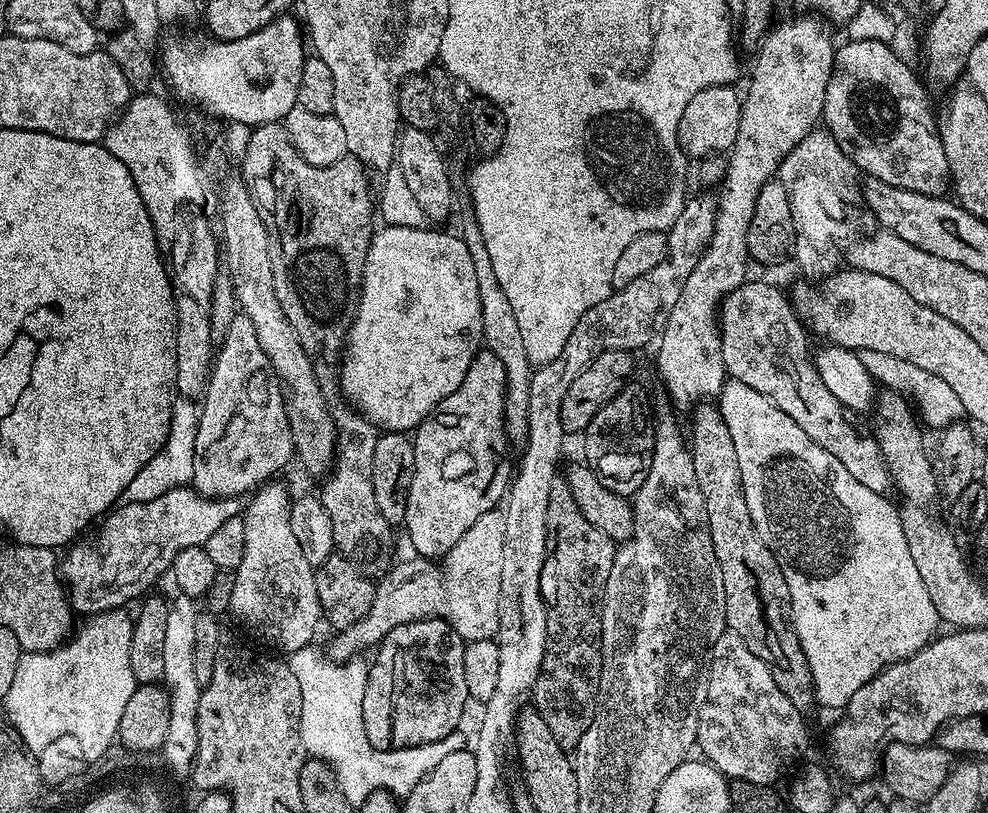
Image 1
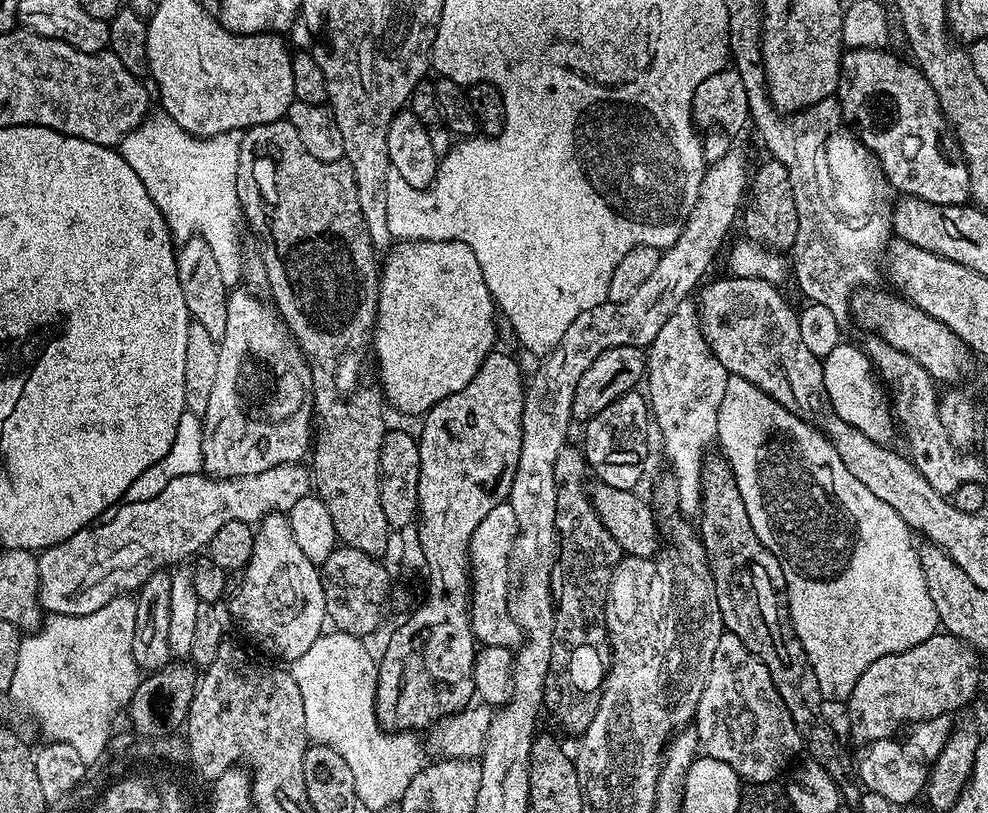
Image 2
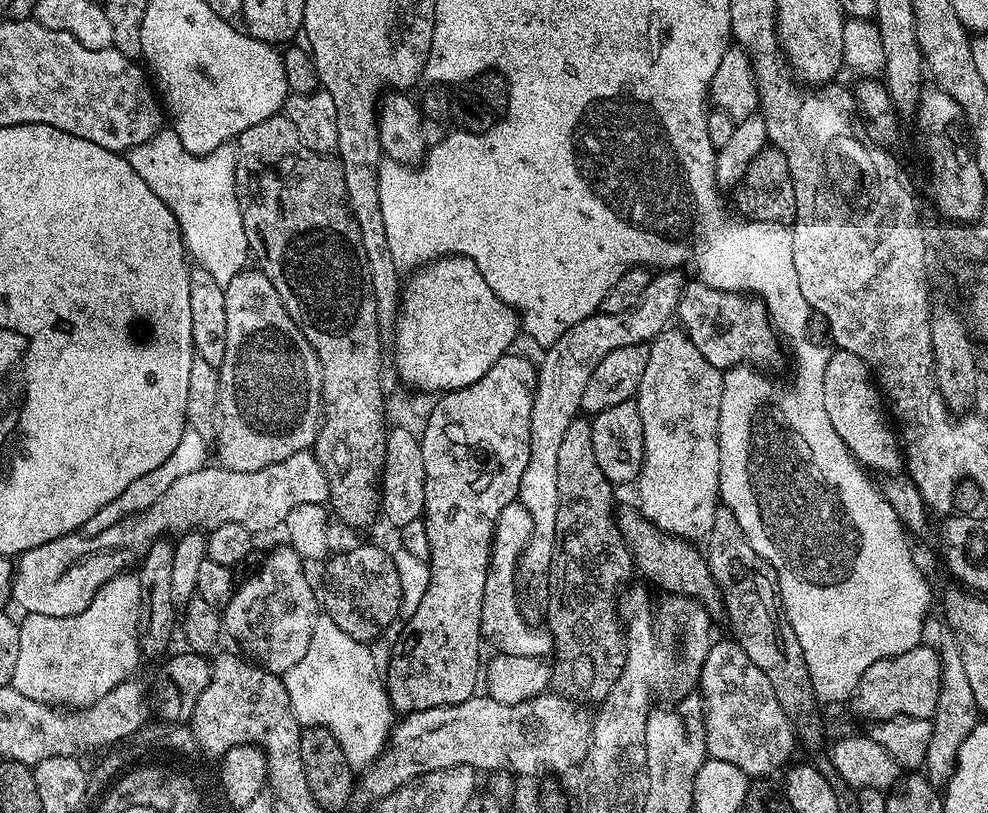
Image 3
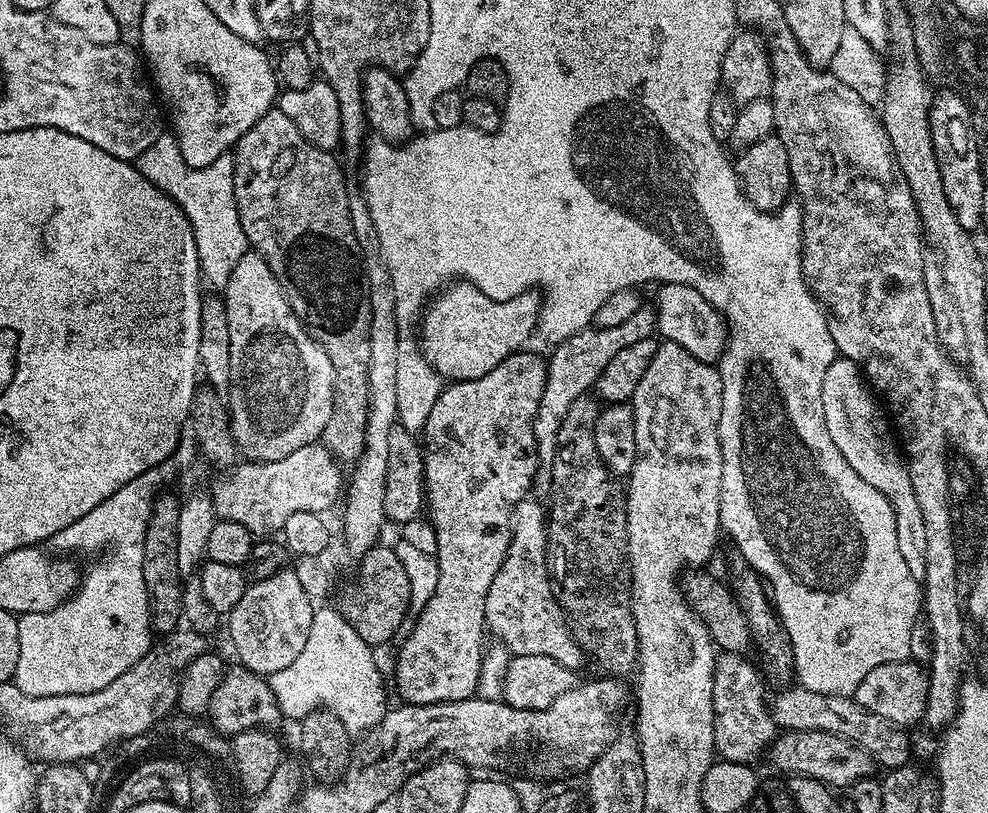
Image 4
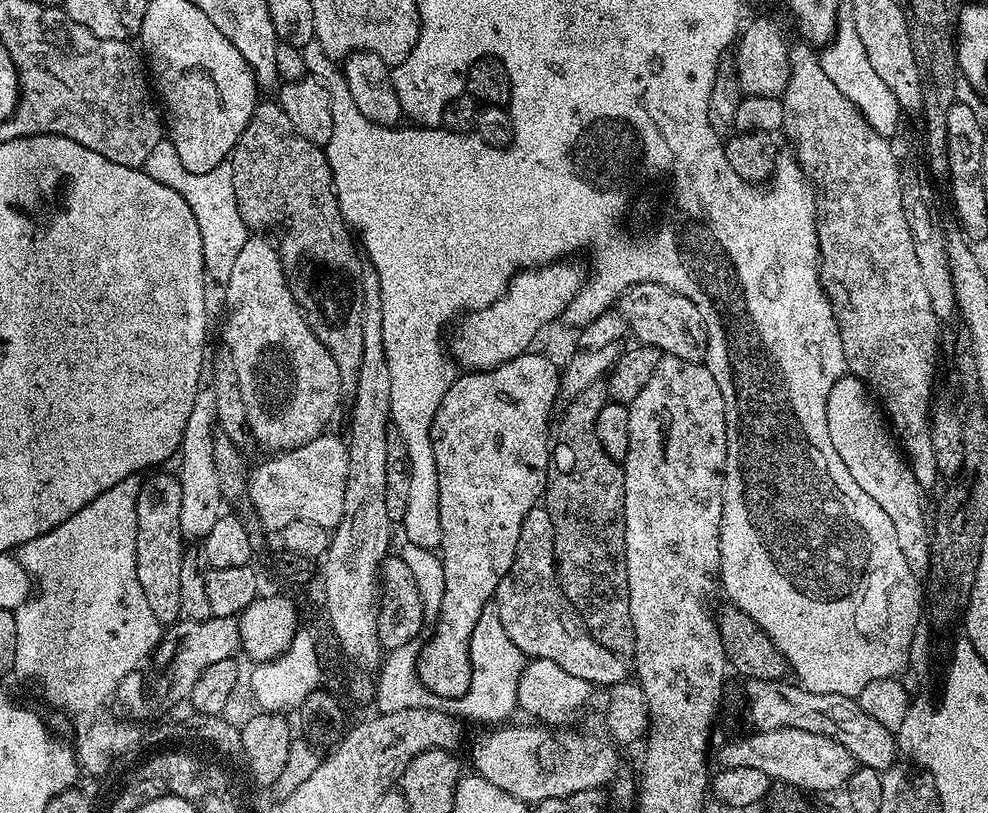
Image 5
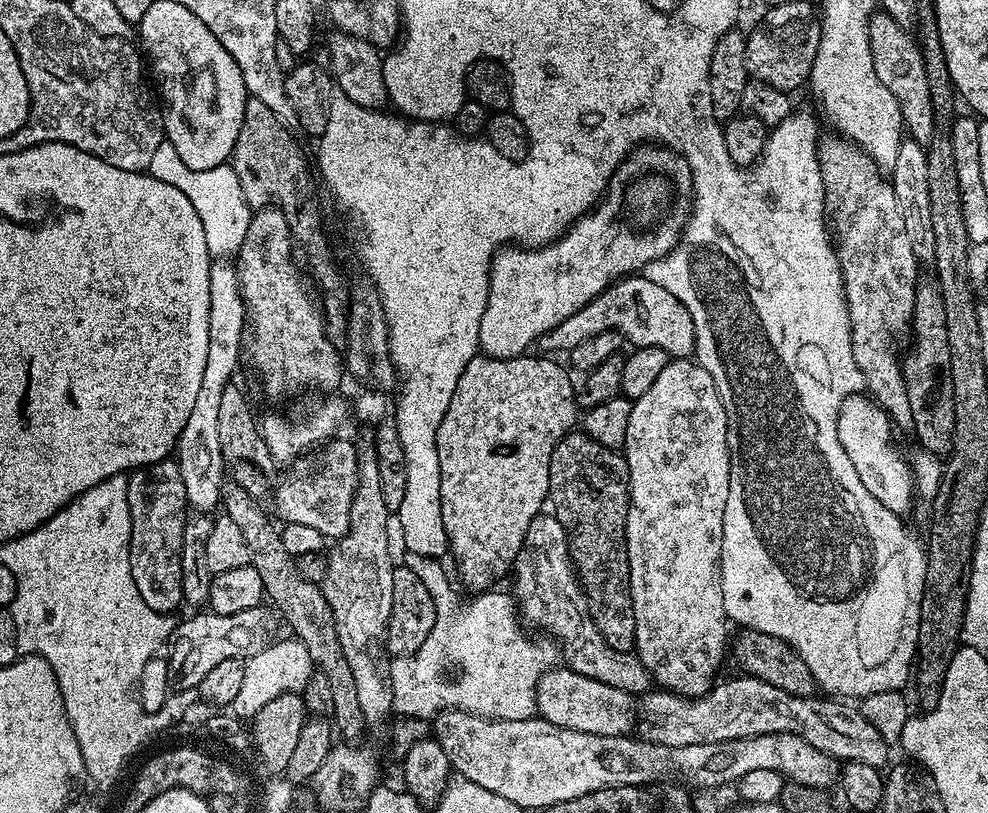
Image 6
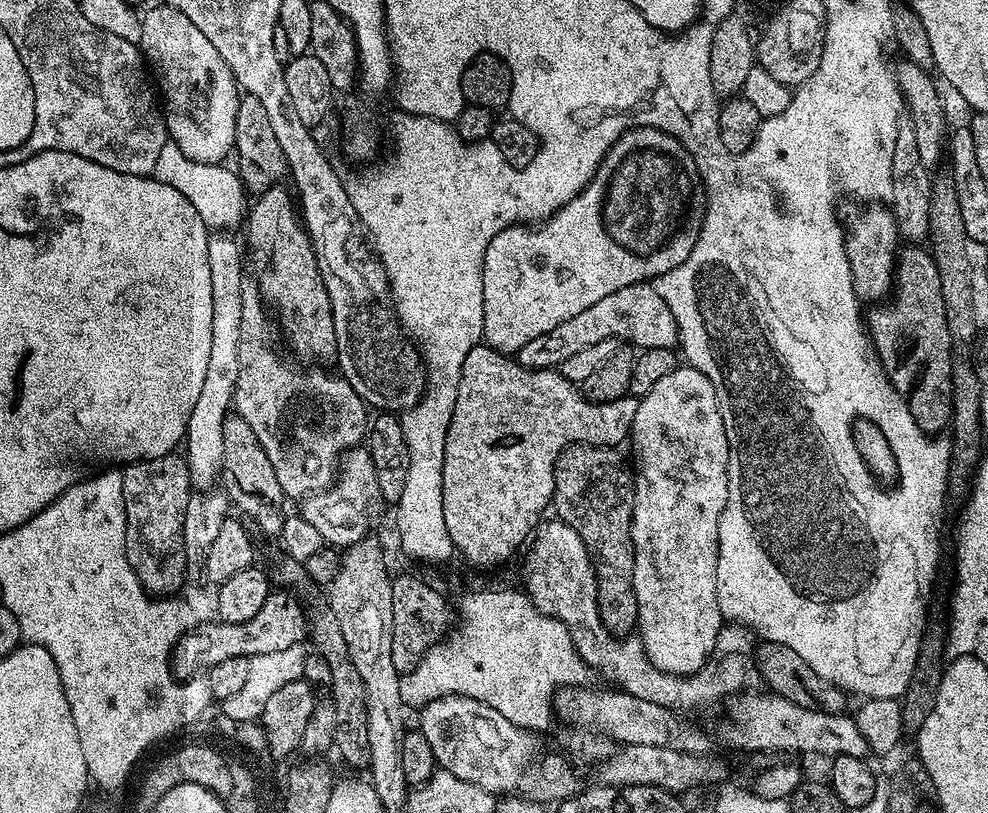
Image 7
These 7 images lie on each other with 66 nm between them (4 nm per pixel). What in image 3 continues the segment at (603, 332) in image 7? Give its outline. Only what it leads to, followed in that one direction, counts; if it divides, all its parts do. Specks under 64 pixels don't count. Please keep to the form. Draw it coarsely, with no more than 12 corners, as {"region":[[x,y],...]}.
{"region":[[685,283],[675,319],[721,370],[770,363],[763,300]]}

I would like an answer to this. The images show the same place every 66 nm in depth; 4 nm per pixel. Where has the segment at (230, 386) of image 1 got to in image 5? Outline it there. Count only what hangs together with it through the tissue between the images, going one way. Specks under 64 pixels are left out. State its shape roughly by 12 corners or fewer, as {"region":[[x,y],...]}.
{"region":[[249,235],[228,344],[249,437],[322,435],[338,362],[294,302],[277,245]]}

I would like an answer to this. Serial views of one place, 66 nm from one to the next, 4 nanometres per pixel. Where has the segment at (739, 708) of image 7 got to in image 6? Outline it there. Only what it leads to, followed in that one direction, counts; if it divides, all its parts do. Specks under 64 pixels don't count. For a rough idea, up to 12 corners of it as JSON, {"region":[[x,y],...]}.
{"region":[[747,674],[651,691],[635,735],[677,748],[785,732],[883,769],[889,741],[840,698]]}

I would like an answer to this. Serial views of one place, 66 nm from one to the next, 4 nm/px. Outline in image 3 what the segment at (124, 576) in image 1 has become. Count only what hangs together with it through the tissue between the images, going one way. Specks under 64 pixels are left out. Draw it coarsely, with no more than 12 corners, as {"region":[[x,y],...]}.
{"region":[[311,451],[262,470],[205,466],[106,530],[14,564],[11,599],[66,618],[158,539],[279,529],[328,504]]}

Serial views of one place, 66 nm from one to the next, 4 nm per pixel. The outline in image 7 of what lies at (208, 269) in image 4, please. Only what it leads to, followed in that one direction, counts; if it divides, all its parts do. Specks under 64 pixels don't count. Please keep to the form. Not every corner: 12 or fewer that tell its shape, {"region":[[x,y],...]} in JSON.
{"region":[[169,142],[152,175],[209,230],[245,219],[246,192],[223,163]]}

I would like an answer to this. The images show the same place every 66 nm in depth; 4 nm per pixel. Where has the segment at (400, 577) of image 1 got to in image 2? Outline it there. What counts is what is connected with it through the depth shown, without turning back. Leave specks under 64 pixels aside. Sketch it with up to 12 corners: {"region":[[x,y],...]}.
{"region":[[494,506],[468,543],[472,634],[515,649],[508,555],[520,529]]}

